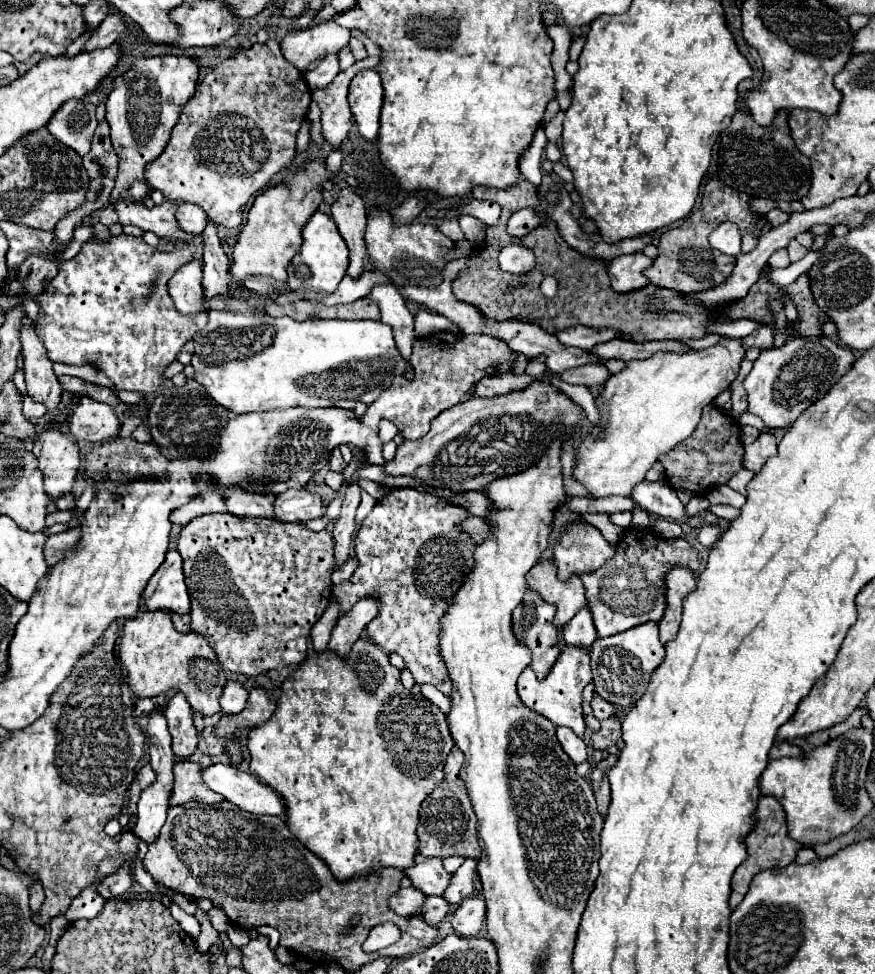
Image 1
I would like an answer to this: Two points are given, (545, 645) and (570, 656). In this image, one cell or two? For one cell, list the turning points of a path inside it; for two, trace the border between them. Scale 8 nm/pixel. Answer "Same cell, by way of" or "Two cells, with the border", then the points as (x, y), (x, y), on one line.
Two cells, with the border (529, 667), (532, 667), (537, 679), (542, 681), (550, 673), (552, 666), (555, 666), (561, 652)

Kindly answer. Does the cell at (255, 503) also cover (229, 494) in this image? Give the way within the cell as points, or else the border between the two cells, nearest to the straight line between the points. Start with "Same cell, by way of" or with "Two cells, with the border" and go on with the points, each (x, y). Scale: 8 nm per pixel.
Same cell, by way of (236, 495)

